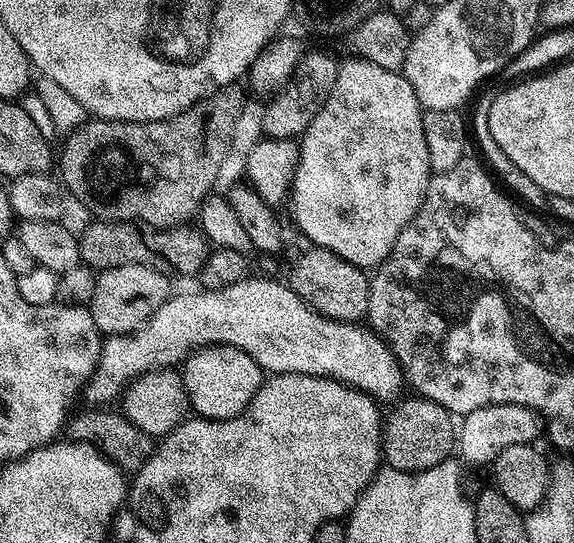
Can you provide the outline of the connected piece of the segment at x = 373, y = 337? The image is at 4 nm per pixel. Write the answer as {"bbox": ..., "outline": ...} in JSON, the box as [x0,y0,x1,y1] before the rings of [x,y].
{"bbox":[85,276,405,403],"outline":[[[248,276],[246,281],[241,283],[233,283],[233,287],[225,287],[224,289],[203,289],[199,293],[179,293],[168,296],[165,304],[162,305],[157,312],[150,317],[144,325],[140,325],[133,333],[125,333],[122,335],[111,335],[103,342],[103,350],[99,352],[99,362],[93,371],[90,381],[85,386],[85,397],[88,397],[88,402],[91,403],[111,403],[111,400],[118,398],[124,392],[125,386],[140,377],[143,373],[148,373],[150,369],[169,369],[178,366],[180,363],[187,360],[196,349],[204,345],[232,345],[241,351],[245,351],[245,355],[249,355],[259,368],[266,371],[268,374],[274,375],[277,373],[300,373],[301,375],[313,375],[314,377],[331,377],[334,381],[341,382],[342,385],[349,385],[353,389],[359,389],[362,393],[367,393],[368,396],[374,398],[376,402],[384,403],[383,401],[394,402],[402,389],[405,389],[405,378],[403,376],[403,367],[399,360],[393,355],[393,351],[387,345],[387,342],[379,336],[378,333],[370,328],[364,327],[359,323],[349,321],[334,321],[328,317],[323,317],[316,309],[311,309],[304,301],[291,290],[290,284],[279,281],[270,281],[267,277]]]}

